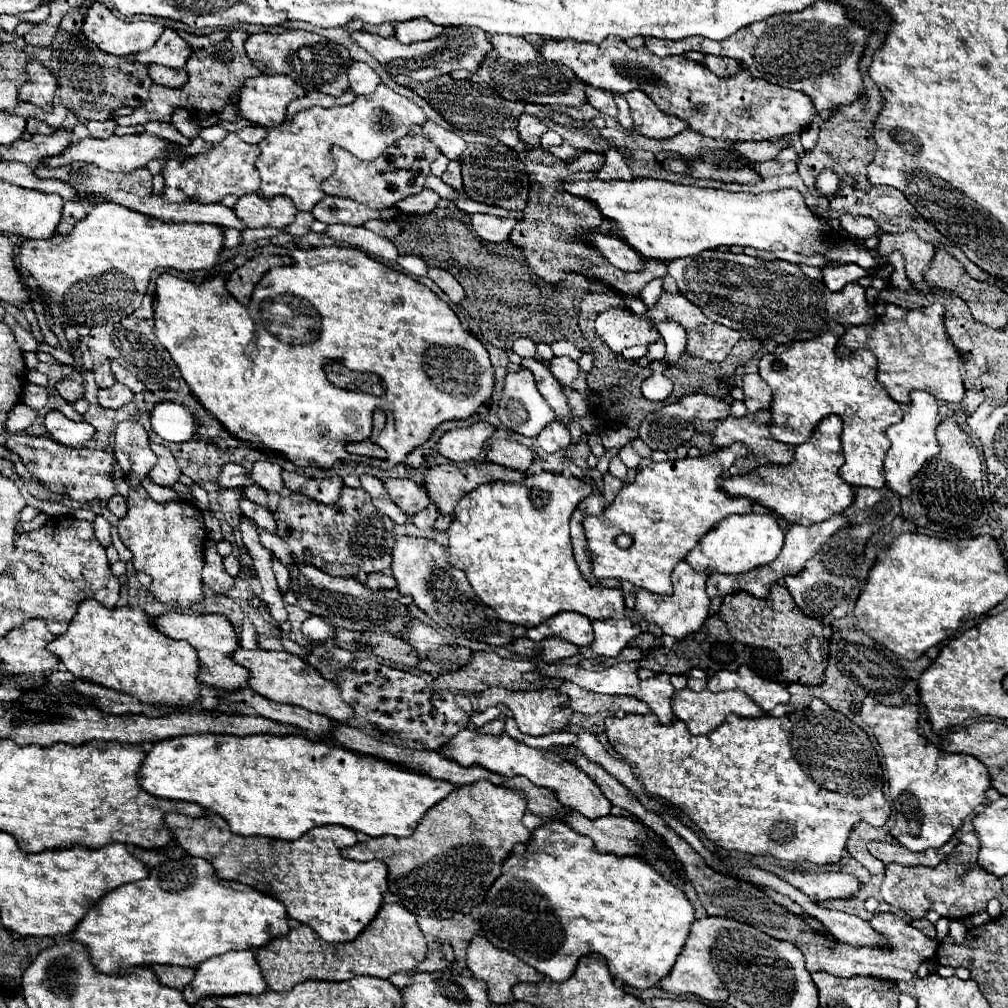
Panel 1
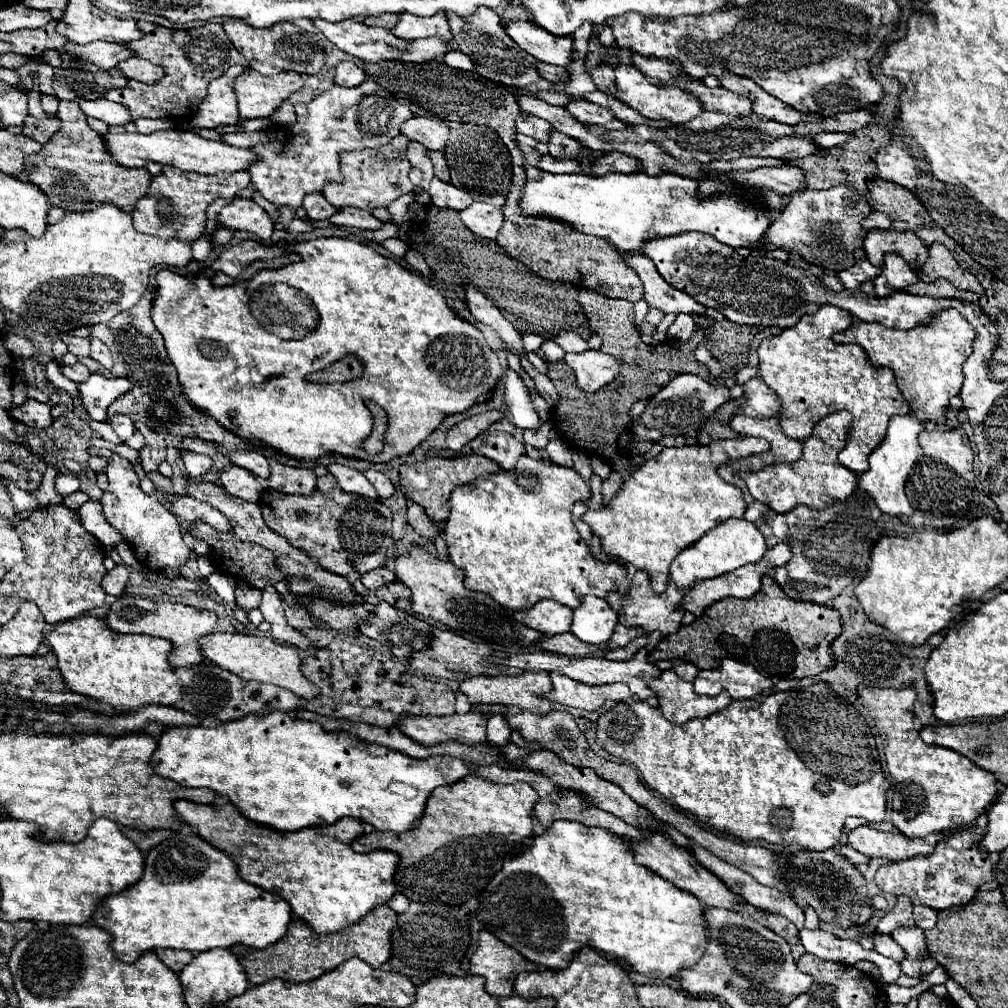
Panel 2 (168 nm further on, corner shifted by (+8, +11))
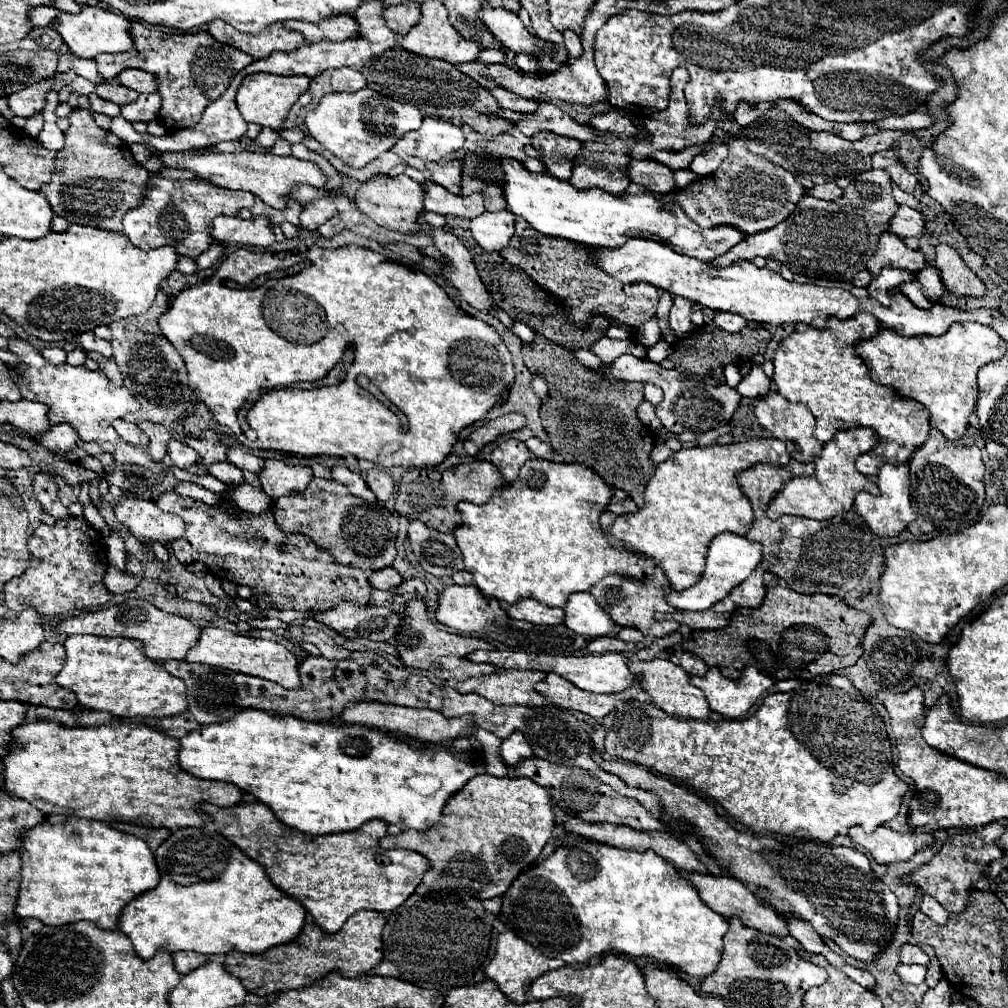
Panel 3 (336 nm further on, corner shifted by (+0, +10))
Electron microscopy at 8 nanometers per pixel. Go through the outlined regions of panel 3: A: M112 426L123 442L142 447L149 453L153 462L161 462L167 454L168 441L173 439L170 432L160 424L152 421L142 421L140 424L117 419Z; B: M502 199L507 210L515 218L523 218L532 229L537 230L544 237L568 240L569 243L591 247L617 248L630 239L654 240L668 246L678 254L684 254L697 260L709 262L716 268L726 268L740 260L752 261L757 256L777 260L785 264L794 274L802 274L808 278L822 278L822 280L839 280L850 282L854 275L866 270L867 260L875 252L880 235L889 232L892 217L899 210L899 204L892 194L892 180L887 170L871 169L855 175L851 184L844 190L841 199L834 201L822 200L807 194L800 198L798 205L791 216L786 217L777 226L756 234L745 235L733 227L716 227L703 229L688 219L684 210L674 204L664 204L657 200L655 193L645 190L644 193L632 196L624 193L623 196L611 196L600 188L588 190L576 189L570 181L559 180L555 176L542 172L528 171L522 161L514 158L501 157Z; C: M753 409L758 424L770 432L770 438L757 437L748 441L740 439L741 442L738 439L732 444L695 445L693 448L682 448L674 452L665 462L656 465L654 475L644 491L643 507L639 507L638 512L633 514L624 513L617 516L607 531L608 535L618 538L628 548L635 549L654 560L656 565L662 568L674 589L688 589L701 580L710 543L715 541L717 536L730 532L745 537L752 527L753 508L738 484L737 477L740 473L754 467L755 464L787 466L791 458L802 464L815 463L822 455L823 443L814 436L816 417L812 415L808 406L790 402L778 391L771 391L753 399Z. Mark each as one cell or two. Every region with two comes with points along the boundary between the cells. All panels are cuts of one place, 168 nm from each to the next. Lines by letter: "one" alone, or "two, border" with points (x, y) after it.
A: two, border (137, 424), (137, 427), (148, 438), (146, 449)
B: two, border (744, 234), (725, 252), (708, 261)
C: two, border (771, 437), (776, 437), (785, 446), (791, 457)

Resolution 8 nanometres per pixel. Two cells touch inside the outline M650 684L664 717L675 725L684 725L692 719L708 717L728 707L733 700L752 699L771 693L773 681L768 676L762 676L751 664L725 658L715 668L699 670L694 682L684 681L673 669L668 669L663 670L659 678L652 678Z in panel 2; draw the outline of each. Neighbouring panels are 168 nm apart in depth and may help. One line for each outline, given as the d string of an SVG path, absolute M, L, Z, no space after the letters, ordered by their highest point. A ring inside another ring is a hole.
M721 659L719 665L712 669L699 670L694 679L694 691L699 695L715 696L722 690L728 691L733 700L752 699L761 694L771 693L773 681L756 670L756 667L734 659Z
M673 669L663 670L659 678L650 680L650 684L659 699L659 708L664 717L675 725L708 717L733 703L725 690L715 696L699 695L694 691L693 682L684 681Z

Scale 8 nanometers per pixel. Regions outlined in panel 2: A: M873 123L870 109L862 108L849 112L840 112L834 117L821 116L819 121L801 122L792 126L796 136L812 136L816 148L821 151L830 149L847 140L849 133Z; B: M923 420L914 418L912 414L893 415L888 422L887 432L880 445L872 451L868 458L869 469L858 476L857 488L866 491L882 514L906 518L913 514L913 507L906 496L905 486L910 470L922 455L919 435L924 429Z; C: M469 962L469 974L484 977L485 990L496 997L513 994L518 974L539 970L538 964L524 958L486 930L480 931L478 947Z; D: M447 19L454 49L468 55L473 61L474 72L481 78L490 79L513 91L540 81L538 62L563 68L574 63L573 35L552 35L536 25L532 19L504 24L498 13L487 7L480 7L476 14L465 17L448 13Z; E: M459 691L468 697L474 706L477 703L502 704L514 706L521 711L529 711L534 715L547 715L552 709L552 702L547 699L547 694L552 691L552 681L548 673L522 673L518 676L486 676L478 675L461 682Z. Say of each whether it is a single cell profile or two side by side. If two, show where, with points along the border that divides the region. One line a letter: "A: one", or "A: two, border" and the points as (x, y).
A: two, border (848, 134), (843, 131), (824, 131), (812, 136)
B: one
C: one
D: two, border (505, 24), (504, 28), (507, 35), (538, 61)
E: one

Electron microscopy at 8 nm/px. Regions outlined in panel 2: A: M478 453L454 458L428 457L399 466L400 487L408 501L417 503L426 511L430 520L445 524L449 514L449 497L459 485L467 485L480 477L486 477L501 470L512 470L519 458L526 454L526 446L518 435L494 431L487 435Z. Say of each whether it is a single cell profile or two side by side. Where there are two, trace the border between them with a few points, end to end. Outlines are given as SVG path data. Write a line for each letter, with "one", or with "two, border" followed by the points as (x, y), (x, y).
A: two, border (478, 454), (491, 458), (501, 469)

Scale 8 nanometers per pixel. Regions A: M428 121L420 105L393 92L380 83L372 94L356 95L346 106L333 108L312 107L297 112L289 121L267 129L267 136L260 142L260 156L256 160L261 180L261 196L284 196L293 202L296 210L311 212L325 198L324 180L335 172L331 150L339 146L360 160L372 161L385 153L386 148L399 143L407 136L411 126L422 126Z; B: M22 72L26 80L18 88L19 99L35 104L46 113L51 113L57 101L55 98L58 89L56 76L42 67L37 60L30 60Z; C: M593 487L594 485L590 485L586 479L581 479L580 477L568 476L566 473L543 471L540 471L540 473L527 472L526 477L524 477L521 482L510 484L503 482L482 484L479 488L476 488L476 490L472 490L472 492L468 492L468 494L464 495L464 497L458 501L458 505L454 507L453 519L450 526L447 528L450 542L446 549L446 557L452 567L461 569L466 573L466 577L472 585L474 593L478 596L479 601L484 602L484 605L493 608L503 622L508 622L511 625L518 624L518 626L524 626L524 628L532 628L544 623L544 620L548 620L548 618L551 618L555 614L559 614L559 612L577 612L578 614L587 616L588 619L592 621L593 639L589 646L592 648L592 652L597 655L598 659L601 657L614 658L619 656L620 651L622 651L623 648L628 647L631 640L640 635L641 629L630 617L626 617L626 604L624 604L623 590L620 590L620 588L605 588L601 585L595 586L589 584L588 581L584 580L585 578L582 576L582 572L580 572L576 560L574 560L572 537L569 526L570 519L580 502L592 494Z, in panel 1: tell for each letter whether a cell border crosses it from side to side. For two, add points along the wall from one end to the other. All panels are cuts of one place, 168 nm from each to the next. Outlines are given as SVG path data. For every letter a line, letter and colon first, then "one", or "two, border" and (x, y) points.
A: one
B: one
C: two, border (625, 617), (596, 618), (592, 621)

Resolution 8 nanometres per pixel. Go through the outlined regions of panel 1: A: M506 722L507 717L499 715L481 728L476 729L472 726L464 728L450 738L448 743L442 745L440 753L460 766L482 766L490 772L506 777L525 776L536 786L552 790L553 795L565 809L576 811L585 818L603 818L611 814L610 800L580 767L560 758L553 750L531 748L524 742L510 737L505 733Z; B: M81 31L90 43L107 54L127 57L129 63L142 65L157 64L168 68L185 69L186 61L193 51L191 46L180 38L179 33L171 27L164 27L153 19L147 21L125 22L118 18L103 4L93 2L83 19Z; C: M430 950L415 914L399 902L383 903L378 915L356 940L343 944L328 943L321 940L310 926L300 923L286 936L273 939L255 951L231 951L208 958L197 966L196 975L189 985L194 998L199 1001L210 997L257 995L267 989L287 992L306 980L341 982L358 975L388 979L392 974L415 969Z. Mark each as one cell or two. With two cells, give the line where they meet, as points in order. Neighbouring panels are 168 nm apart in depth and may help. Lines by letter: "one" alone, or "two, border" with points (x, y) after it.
A: two, border (476, 729), (477, 732), (482, 734), (505, 733)
B: two, border (165, 27), (159, 38), (150, 47), (135, 51), (127, 57)
C: two, border (255, 951), (253, 953), (255, 962), (267, 988)

